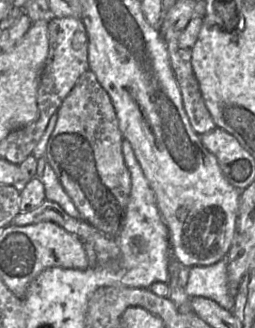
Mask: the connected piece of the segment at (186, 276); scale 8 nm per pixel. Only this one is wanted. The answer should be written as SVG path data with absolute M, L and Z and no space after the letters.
M226 258L209 266L183 266L179 279L190 298L209 298L226 310L233 310L235 296L228 285Z

